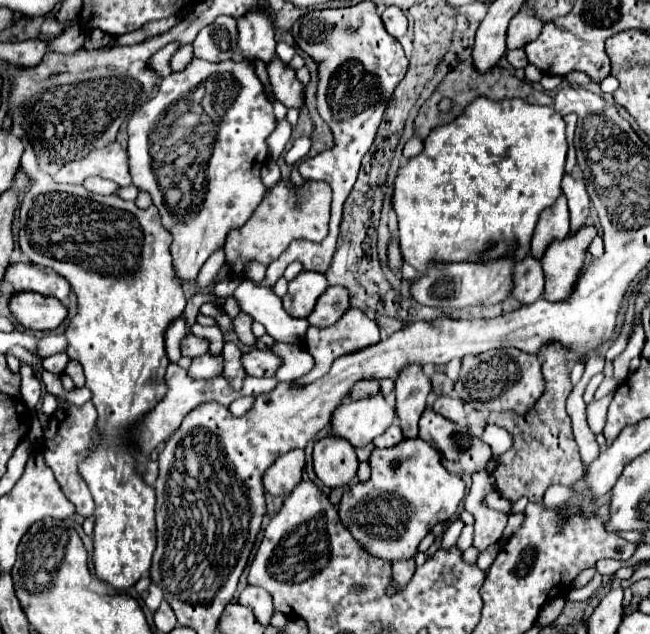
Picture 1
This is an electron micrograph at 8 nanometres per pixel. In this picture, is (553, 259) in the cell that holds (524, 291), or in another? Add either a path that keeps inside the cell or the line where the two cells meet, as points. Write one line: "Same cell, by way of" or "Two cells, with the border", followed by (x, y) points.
Two cells, with the border (541, 260), (543, 271), (545, 274), (544, 293), (542, 298)

